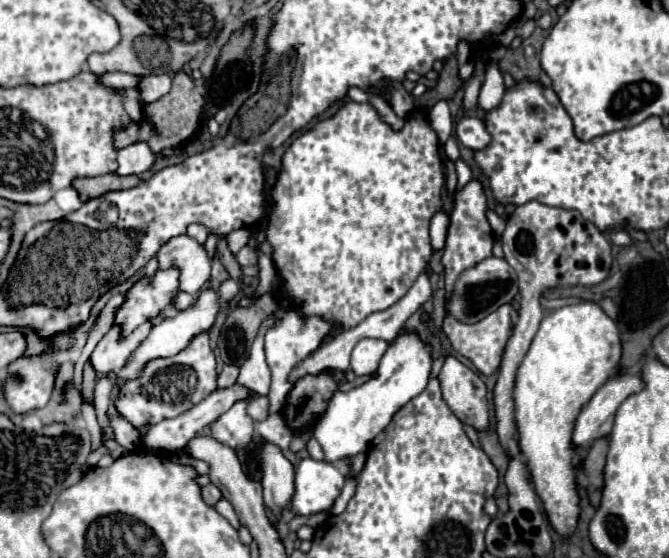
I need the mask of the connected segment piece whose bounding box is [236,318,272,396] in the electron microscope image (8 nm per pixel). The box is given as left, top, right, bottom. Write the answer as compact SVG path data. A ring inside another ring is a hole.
M266 318L260 328L260 334L252 344L250 358L244 362L240 370L240 378L236 380L240 382L240 386L248 386L248 390L256 390L256 396L264 396L270 390L270 370L264 358L264 332L270 326L272 326L272 318Z

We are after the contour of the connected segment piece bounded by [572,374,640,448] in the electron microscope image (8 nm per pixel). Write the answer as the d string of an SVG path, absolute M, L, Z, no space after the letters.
M614 374L582 408L572 434L572 444L588 448L596 438L612 432L612 418L616 416L616 406L640 390L640 378L636 374Z

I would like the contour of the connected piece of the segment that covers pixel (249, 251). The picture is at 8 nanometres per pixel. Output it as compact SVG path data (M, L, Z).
M244 246L238 256L236 256L238 264L240 266L252 266L252 264L258 264L258 250L252 248L252 246Z

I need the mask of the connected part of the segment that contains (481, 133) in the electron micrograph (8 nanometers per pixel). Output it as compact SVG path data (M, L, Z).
M470 116L462 118L456 124L456 138L472 150L484 150L484 146L488 146L488 142L492 140L484 122L478 118L470 118Z

